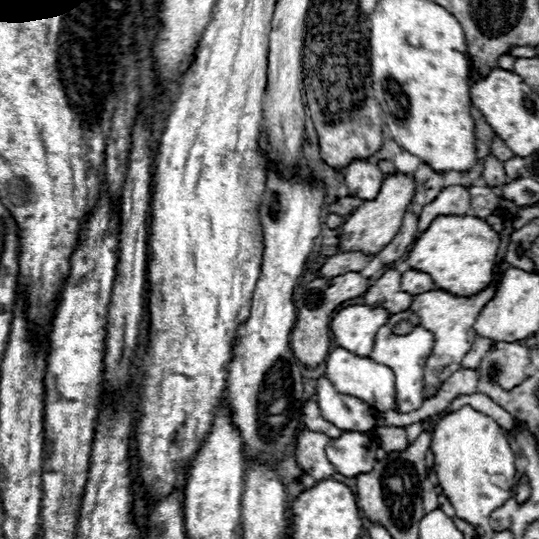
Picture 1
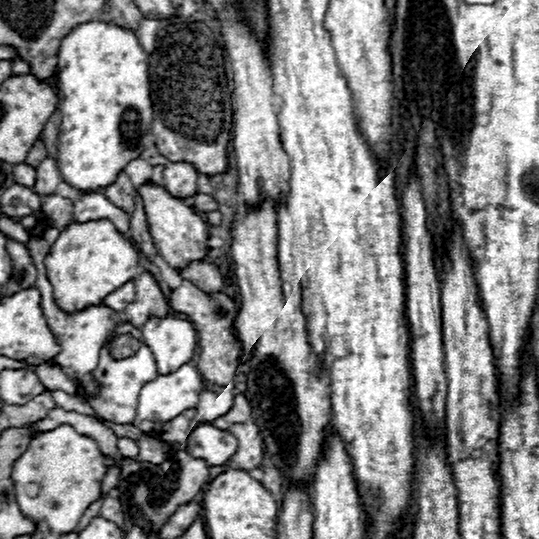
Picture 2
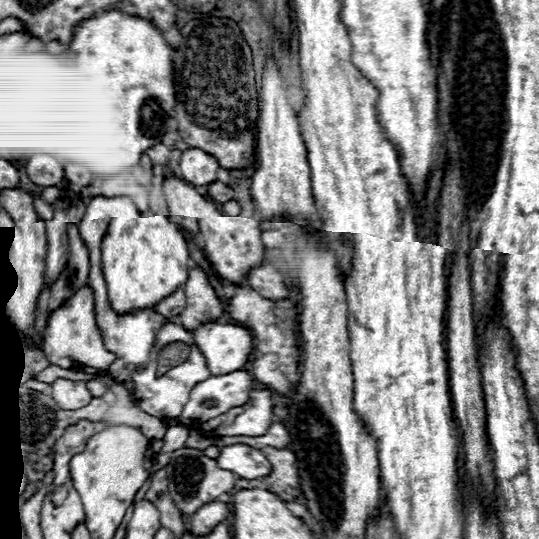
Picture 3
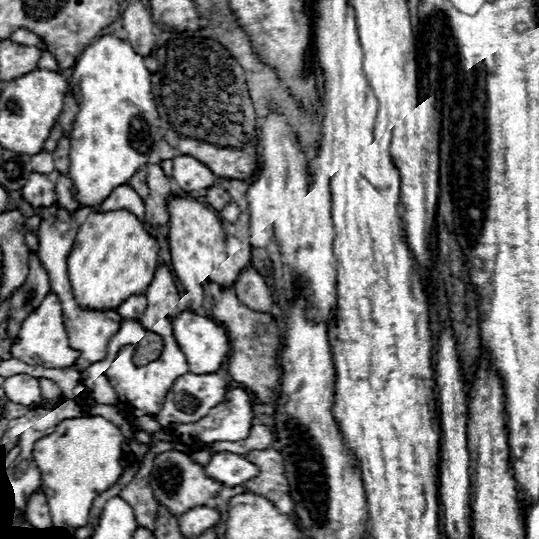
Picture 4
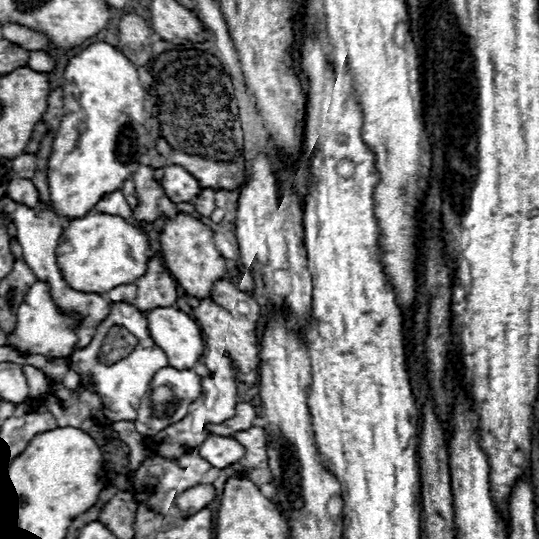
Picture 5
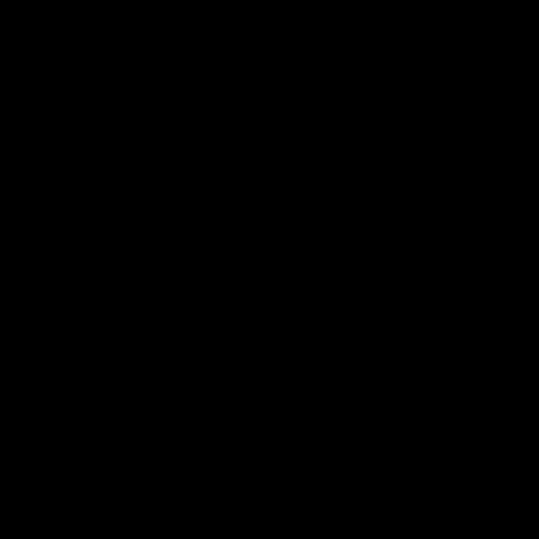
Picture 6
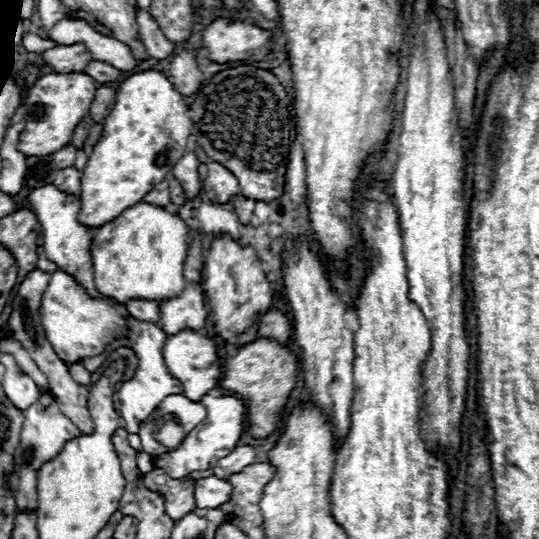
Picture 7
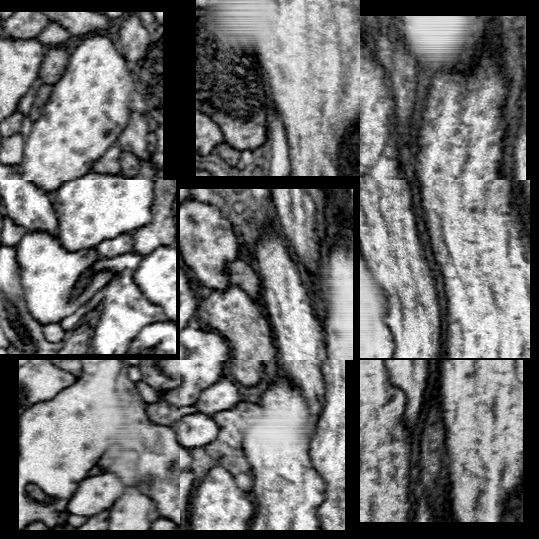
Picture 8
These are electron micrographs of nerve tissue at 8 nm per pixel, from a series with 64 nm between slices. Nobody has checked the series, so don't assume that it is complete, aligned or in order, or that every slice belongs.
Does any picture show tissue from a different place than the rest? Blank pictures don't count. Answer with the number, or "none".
none

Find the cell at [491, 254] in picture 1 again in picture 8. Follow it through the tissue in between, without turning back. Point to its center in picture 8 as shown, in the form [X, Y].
[109, 196]

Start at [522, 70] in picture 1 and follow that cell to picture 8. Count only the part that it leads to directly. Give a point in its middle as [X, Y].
[27, 25]

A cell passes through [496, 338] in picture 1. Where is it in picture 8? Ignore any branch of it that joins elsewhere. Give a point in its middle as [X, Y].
[48, 276]

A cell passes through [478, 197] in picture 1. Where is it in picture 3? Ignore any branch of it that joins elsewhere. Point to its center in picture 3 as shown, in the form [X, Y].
[78, 177]

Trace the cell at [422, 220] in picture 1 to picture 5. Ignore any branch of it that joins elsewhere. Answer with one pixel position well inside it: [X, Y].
[114, 203]

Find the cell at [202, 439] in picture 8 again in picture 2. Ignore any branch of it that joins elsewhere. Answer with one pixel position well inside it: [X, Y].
[214, 446]

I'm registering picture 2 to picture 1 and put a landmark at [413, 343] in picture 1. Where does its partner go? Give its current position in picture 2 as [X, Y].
[116, 364]

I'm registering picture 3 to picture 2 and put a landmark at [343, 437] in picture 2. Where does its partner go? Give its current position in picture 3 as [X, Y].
[389, 469]

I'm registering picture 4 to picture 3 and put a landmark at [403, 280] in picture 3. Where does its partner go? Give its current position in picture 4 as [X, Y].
[381, 293]

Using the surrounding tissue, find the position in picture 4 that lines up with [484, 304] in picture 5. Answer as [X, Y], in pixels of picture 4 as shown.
[509, 323]

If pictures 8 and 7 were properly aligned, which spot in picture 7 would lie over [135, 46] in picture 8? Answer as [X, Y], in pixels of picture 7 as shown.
[189, 87]

